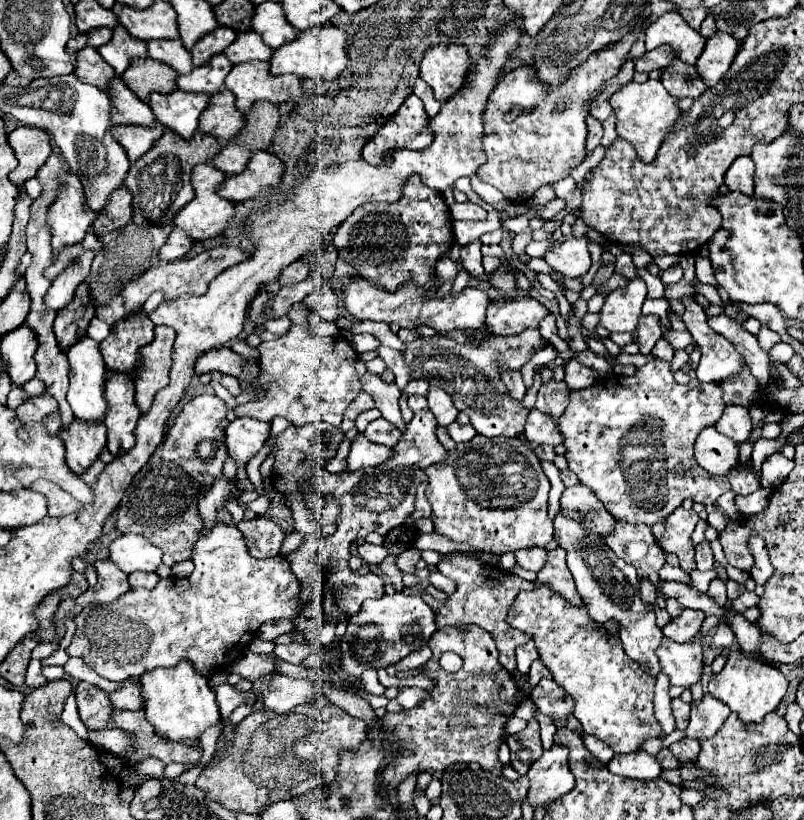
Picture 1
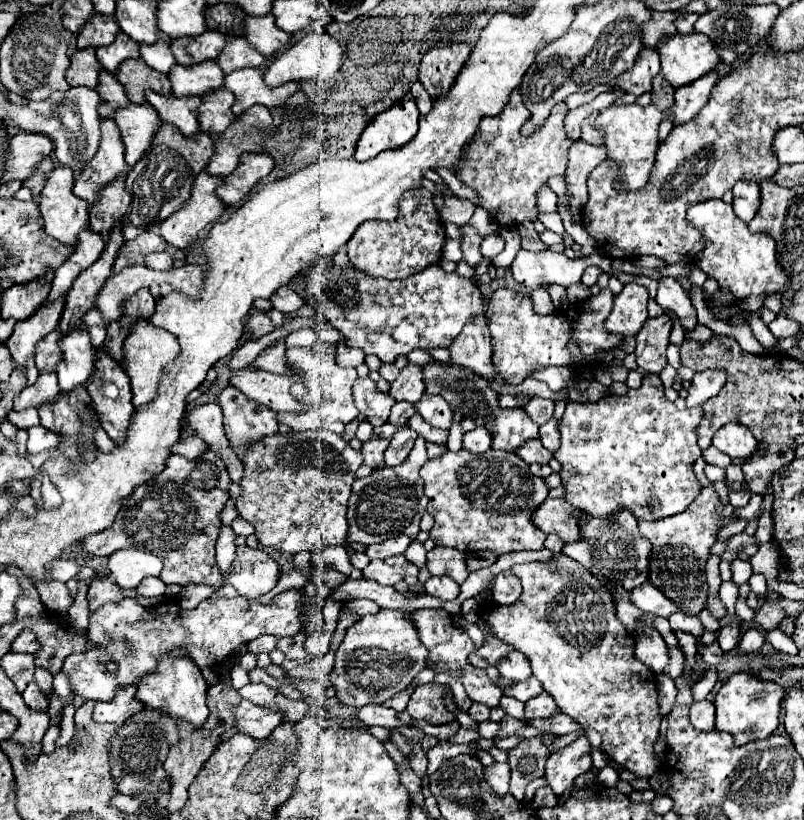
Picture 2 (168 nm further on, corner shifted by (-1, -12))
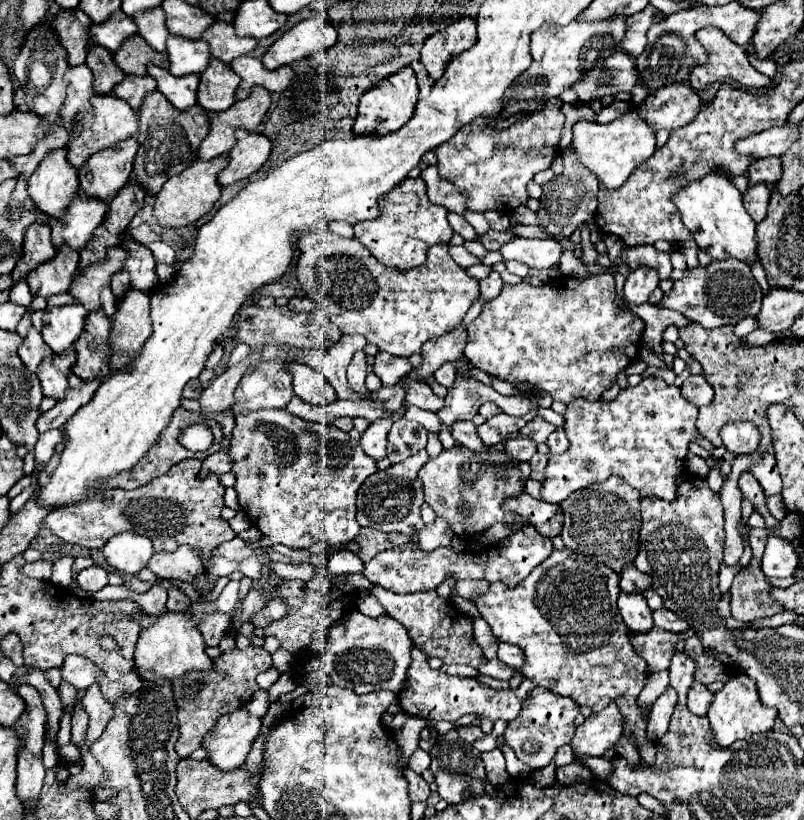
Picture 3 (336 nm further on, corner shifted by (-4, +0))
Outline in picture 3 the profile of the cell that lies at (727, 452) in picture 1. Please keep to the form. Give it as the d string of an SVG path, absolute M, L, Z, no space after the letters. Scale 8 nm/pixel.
M716 463L716 465L710 467L710 473L708 473L706 481L708 481L708 485L712 485L712 489L720 489L720 487L722 487L724 477L722 477L722 473L720 473L720 463Z

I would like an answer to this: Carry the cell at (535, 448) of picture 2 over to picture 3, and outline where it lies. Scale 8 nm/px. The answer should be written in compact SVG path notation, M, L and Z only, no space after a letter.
M518 435L514 439L508 439L506 441L506 447L504 447L512 459L516 461L530 461L530 457L536 453L536 441L530 439L528 435Z

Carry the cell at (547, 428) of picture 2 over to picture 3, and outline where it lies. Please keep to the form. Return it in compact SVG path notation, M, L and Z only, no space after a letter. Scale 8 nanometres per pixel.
M556 429L550 437L548 437L548 447L550 447L550 455L560 455L568 449L568 437L564 433L564 429Z

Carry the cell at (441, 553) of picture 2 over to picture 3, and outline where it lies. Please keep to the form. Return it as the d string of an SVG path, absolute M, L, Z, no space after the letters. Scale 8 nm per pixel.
M436 517L436 521L432 525L424 525L418 533L418 543L426 551L432 551L432 549L438 549L444 545L448 547L448 545L452 545L452 539L454 539L454 531L440 517Z

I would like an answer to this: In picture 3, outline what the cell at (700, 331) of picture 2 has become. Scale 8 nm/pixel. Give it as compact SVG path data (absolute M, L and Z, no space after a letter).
M628 305L642 321L644 321L644 335L642 335L642 343L656 351L656 353L662 353L660 345L662 345L662 333L668 325L676 325L676 327L684 327L688 325L690 321L682 315L682 313L676 313L676 311L670 311L670 309L660 309L656 305Z

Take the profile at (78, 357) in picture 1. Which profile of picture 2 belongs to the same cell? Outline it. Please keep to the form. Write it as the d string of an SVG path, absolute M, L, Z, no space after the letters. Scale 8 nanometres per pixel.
M87 327L75 329L69 337L61 337L61 365L57 365L57 377L61 393L71 393L77 385L85 385L93 373L93 345L89 341Z

